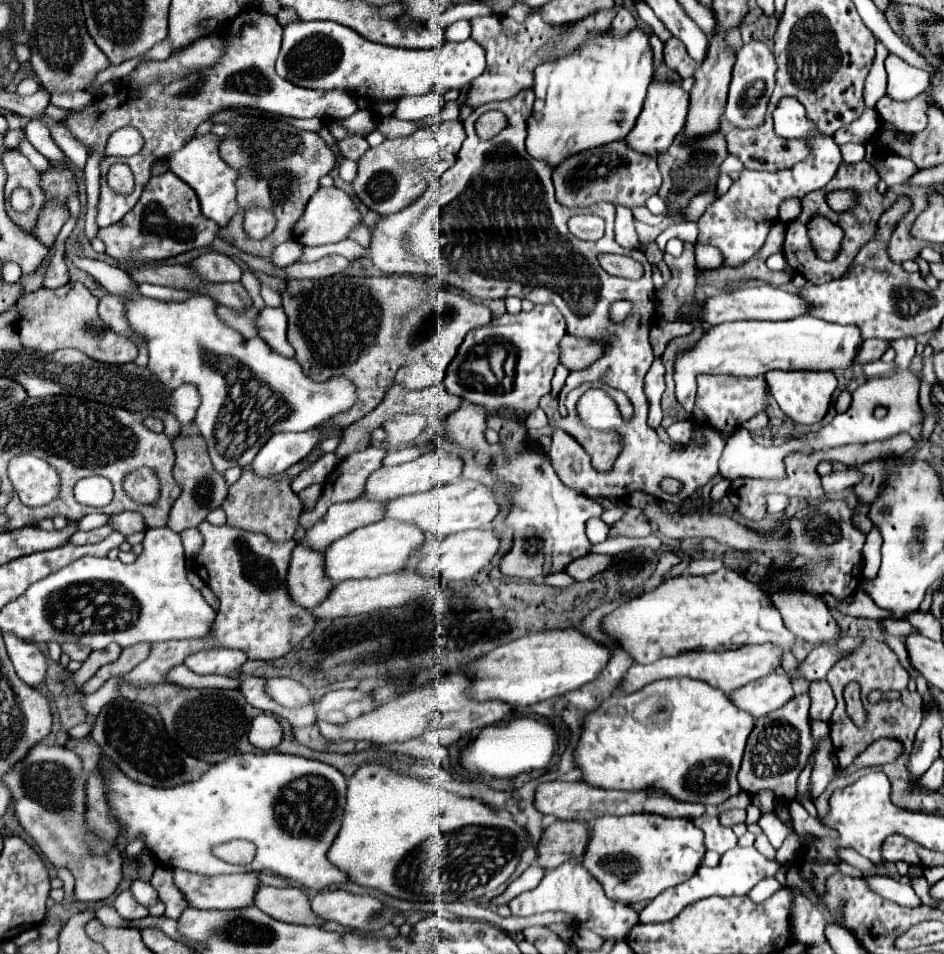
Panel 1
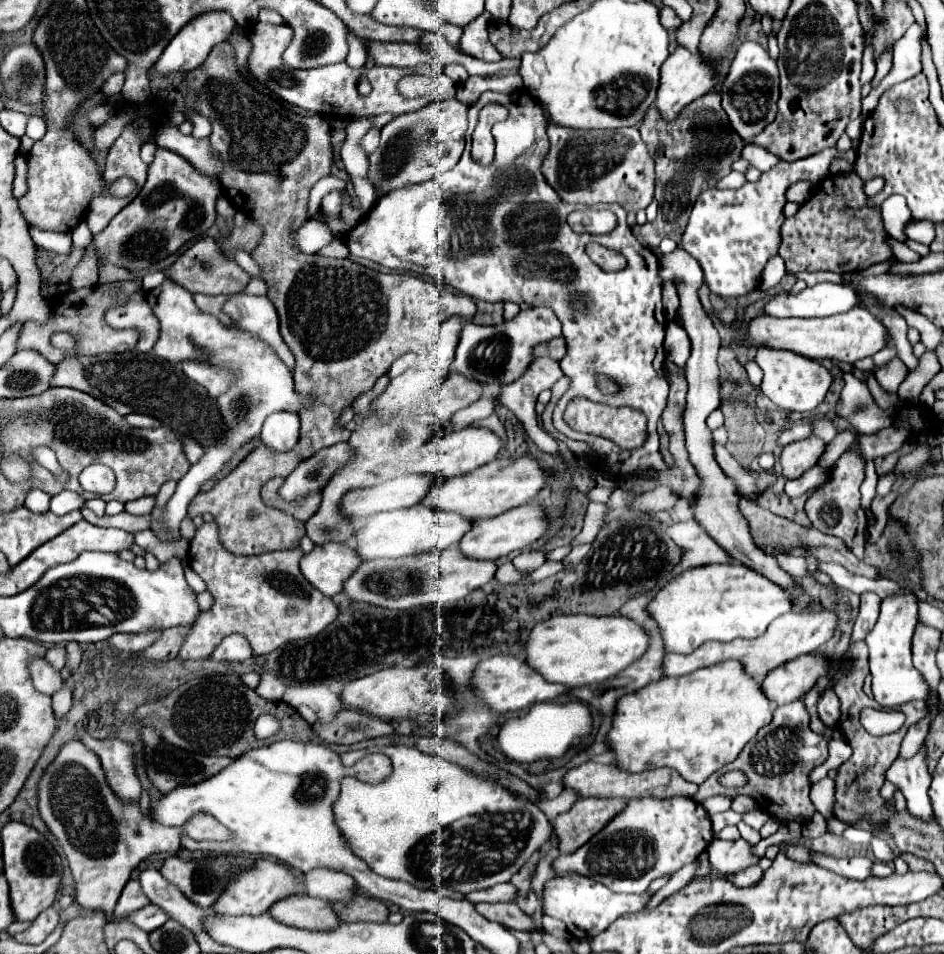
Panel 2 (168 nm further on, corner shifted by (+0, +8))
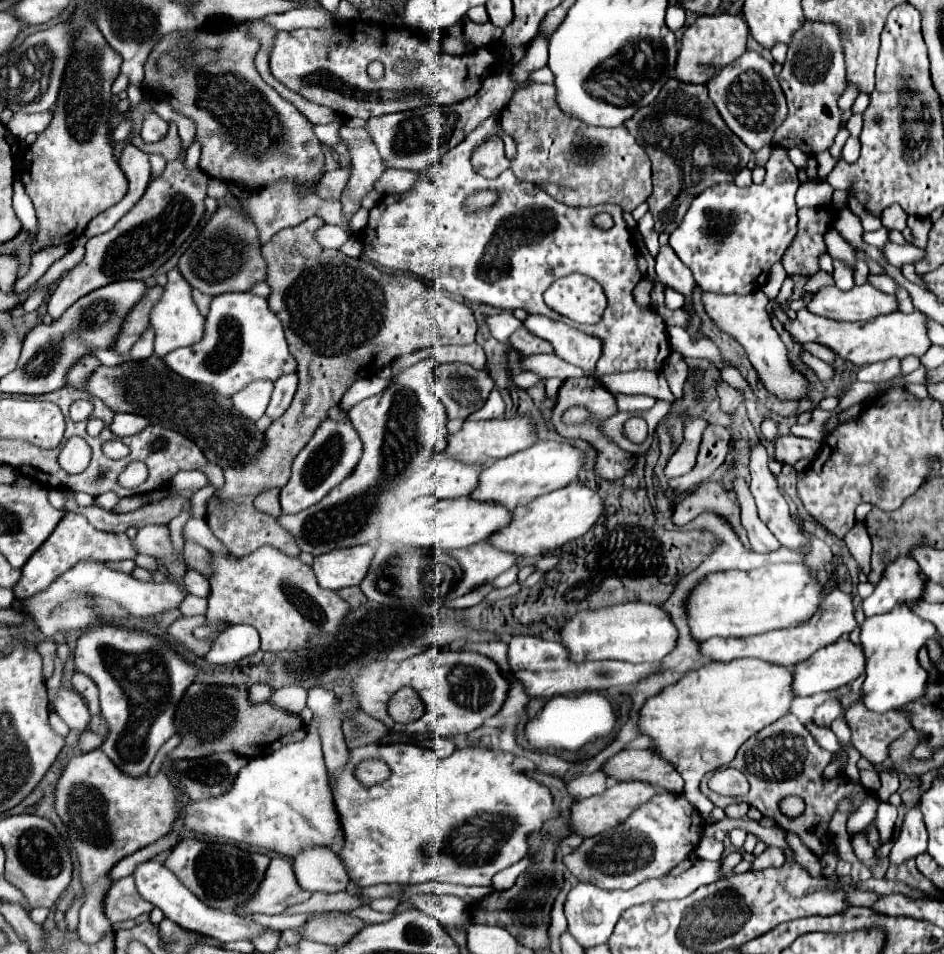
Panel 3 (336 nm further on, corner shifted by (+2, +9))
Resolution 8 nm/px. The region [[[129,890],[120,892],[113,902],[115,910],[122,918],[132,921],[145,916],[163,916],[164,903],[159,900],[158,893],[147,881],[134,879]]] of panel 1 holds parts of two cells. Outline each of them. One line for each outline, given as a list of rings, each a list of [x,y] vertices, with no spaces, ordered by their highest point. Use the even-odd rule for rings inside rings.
[[[134,879],[130,886],[130,893],[132,893],[133,898],[140,905],[144,906],[149,912],[149,916],[159,917],[163,916],[165,907],[164,903],[159,900],[158,893],[147,881],[142,881]]]
[[[124,890],[117,896],[118,897],[115,898],[116,900],[113,902],[113,905],[122,918],[132,921],[149,916],[148,910],[140,905],[139,902],[136,902],[129,890]]]

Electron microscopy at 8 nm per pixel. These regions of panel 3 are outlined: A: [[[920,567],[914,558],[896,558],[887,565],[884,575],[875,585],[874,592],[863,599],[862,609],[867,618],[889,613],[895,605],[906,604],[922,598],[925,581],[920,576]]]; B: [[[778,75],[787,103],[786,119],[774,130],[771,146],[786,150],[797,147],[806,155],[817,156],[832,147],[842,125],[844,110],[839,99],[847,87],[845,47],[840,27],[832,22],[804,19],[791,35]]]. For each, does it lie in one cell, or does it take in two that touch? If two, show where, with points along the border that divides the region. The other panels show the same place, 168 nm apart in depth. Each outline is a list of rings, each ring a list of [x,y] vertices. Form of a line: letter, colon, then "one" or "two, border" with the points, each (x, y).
A: one
B: one

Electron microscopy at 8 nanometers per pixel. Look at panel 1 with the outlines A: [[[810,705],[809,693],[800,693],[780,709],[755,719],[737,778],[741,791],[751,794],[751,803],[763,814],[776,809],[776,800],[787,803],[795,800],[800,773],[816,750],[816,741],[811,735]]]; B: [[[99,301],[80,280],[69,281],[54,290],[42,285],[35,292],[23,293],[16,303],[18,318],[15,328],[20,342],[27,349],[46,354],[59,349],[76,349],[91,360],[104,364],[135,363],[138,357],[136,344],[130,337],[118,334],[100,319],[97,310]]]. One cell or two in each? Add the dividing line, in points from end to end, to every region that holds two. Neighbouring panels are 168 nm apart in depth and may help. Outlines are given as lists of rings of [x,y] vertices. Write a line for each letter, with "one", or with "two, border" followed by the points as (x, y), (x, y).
A: two, border (751, 795), (766, 788), (772, 792), (776, 799)
B: one

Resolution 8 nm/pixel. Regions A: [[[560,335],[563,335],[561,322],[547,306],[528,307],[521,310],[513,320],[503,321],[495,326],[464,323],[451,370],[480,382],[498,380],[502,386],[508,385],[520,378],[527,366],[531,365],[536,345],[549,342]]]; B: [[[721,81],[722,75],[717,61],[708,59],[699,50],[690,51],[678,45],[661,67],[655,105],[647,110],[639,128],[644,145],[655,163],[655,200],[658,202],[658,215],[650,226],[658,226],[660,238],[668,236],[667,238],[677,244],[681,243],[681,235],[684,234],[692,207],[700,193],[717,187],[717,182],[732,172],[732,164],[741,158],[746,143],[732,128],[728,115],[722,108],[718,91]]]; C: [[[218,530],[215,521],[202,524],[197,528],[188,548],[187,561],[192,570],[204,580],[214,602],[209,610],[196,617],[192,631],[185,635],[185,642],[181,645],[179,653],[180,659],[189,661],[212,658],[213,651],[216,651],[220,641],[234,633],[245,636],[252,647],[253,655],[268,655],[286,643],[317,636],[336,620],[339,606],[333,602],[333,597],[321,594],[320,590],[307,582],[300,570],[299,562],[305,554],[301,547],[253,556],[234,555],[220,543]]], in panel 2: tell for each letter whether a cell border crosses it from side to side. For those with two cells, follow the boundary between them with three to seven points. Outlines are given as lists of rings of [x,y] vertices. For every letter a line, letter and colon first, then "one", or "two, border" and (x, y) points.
A: one
B: two, border (717, 90), (713, 89), (695, 97), (670, 120), (666, 119), (655, 105)
C: one

